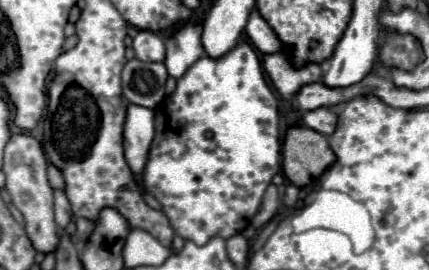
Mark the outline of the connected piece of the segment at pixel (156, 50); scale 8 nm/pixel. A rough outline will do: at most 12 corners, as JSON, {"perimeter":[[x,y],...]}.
{"perimeter":[[138,31],[132,47],[140,61],[164,61],[164,41]]}

